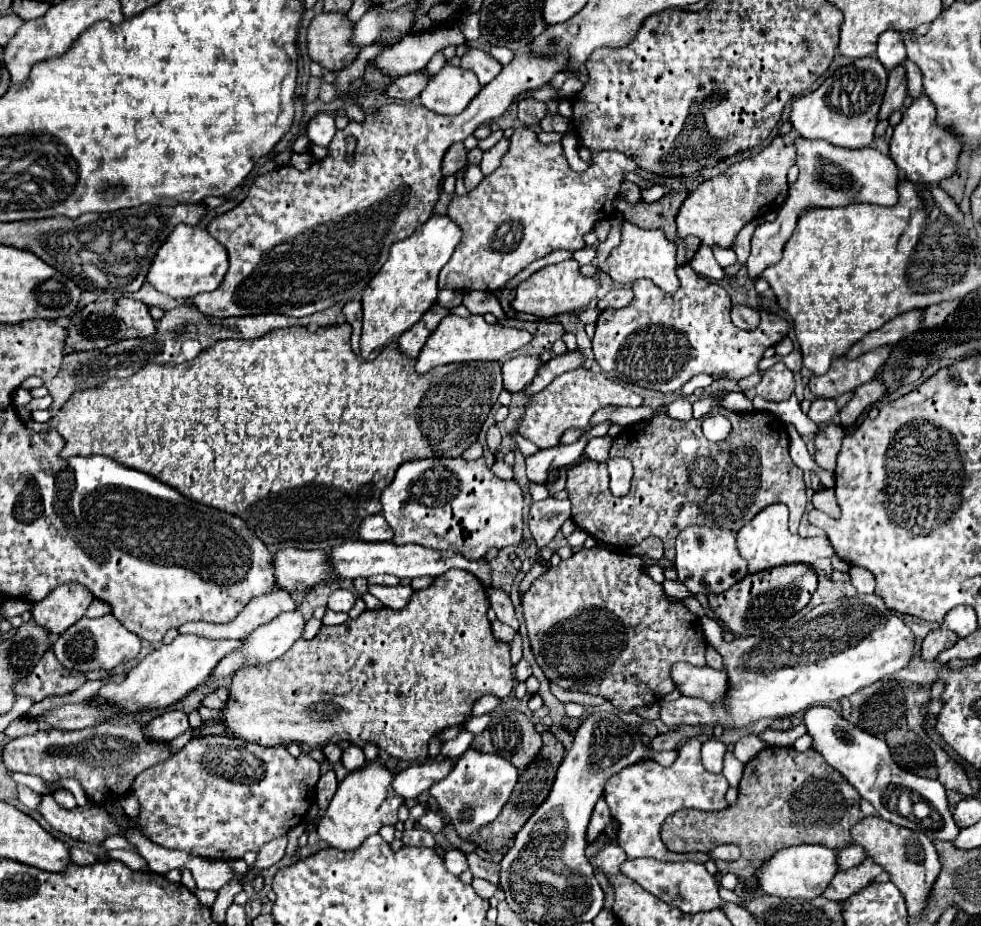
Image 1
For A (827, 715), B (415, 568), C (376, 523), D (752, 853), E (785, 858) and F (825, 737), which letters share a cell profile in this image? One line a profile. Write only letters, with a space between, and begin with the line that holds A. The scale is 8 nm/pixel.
A F
B
C
D
E

